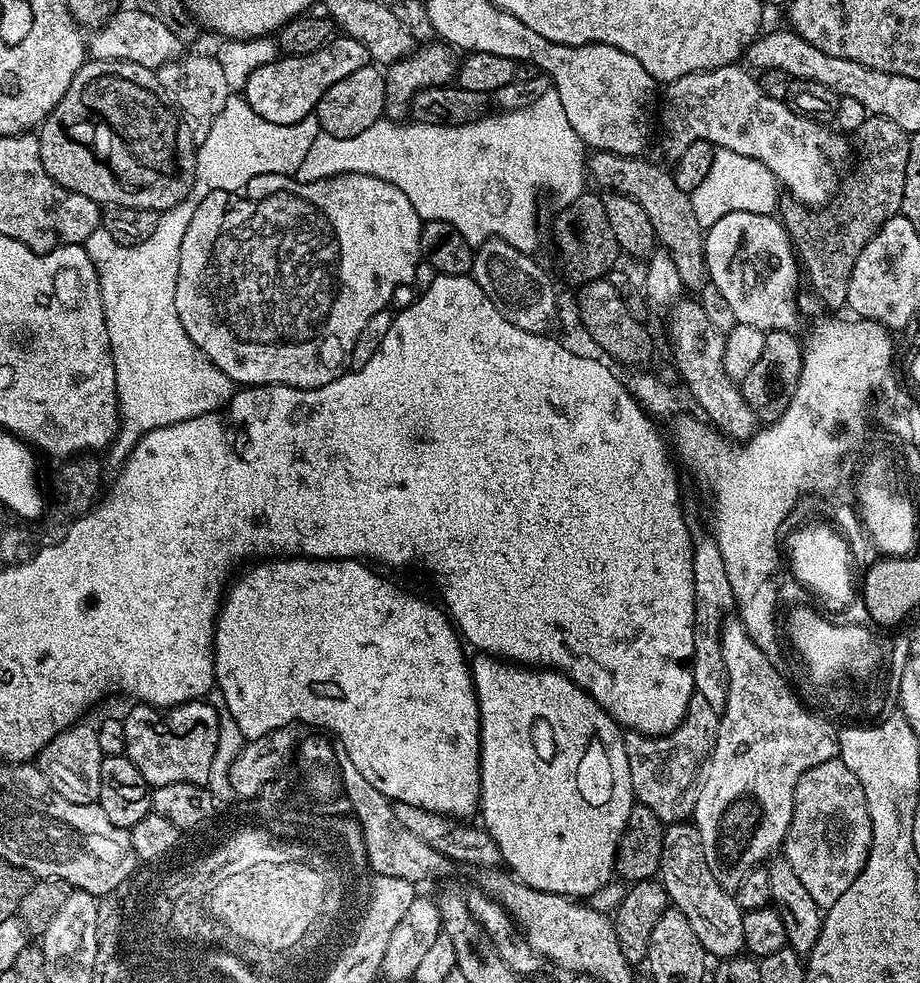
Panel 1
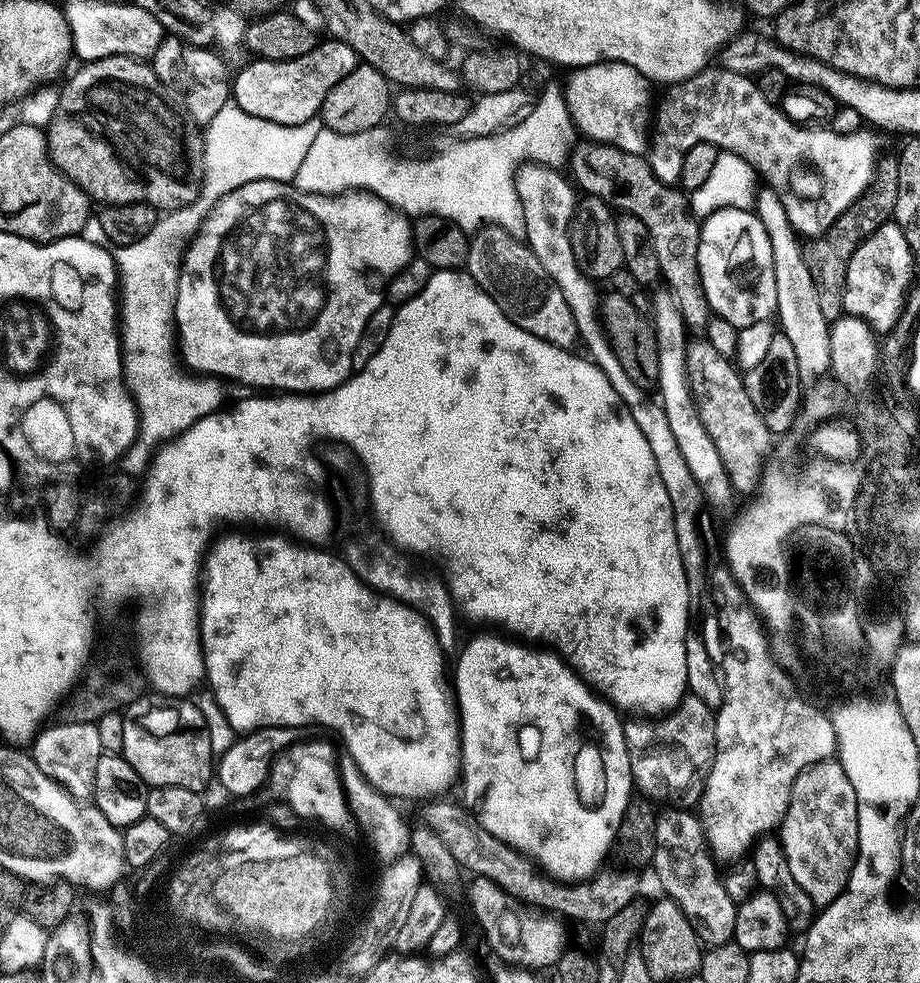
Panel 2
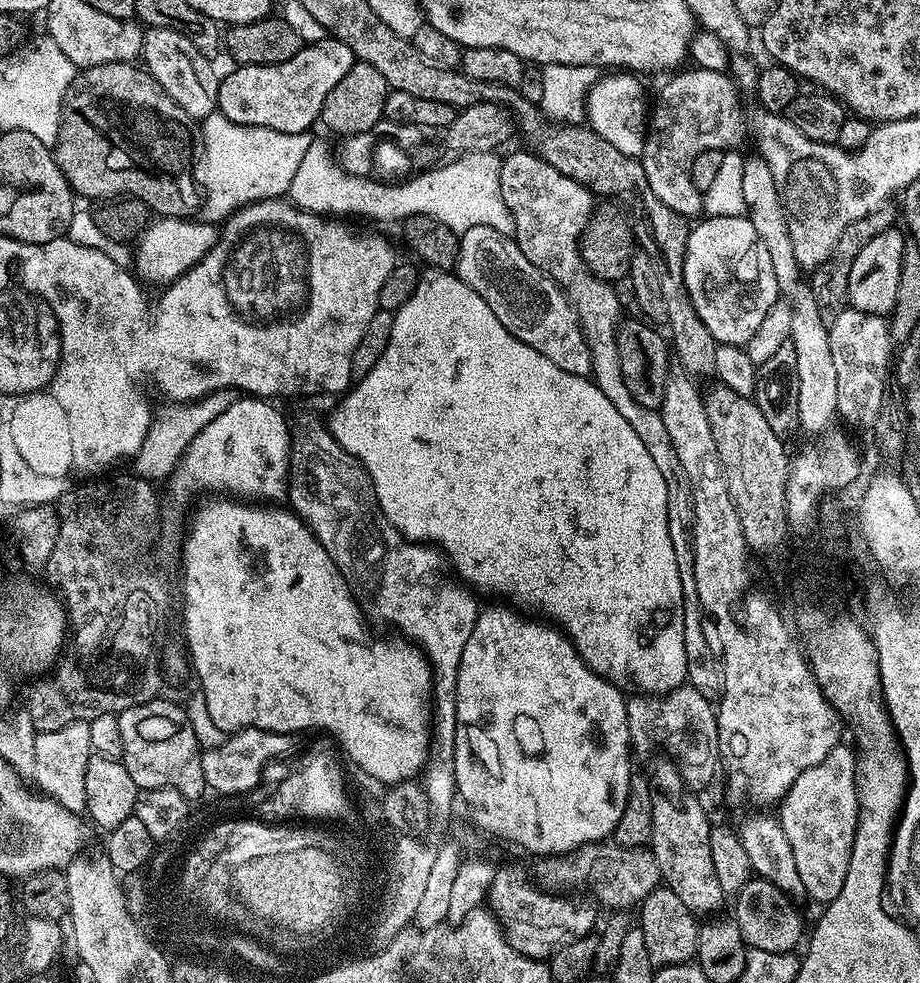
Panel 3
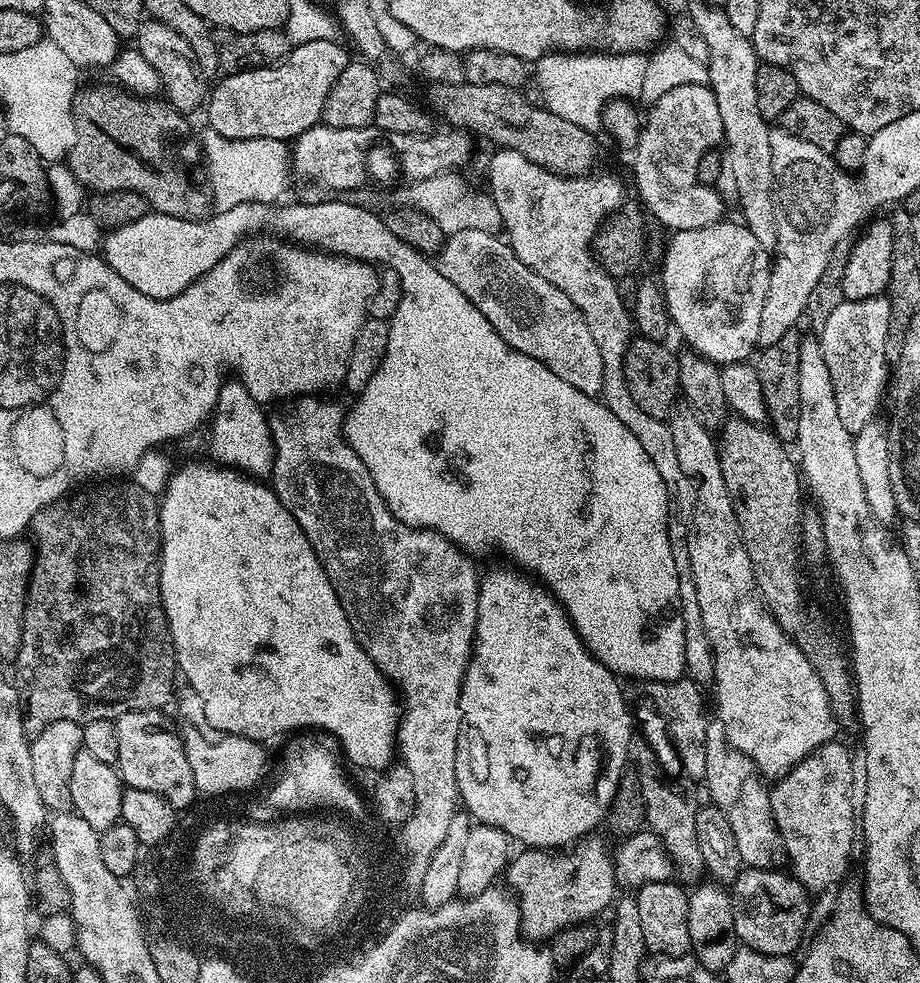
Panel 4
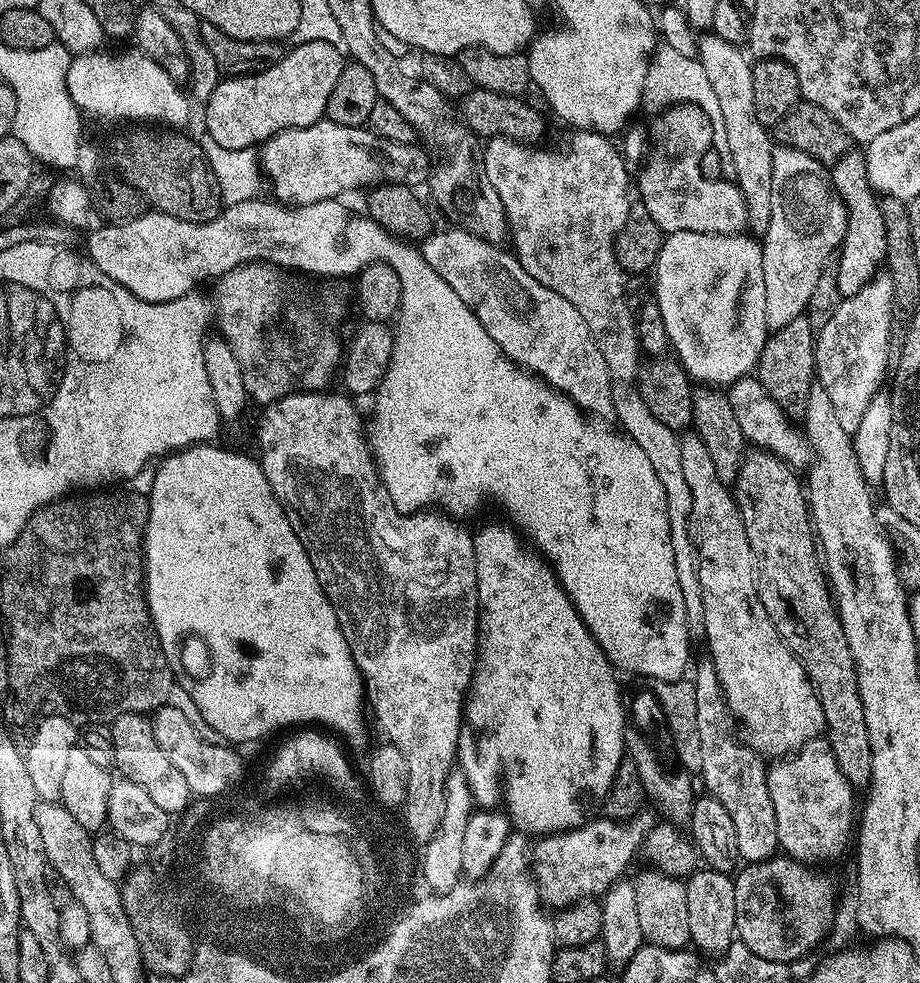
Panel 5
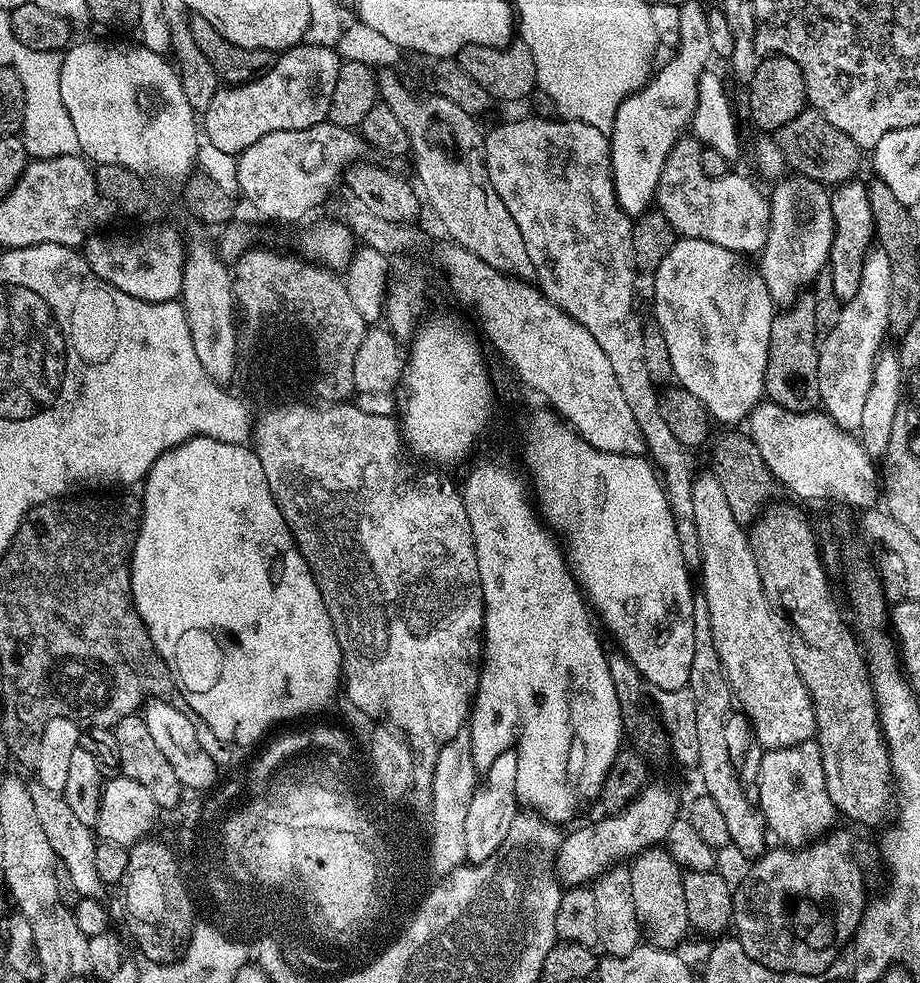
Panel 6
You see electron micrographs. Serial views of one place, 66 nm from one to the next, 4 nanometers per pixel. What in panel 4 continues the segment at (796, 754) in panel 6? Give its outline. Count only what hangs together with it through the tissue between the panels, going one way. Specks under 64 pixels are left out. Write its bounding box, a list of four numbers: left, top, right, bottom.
[770,739,858,894]

